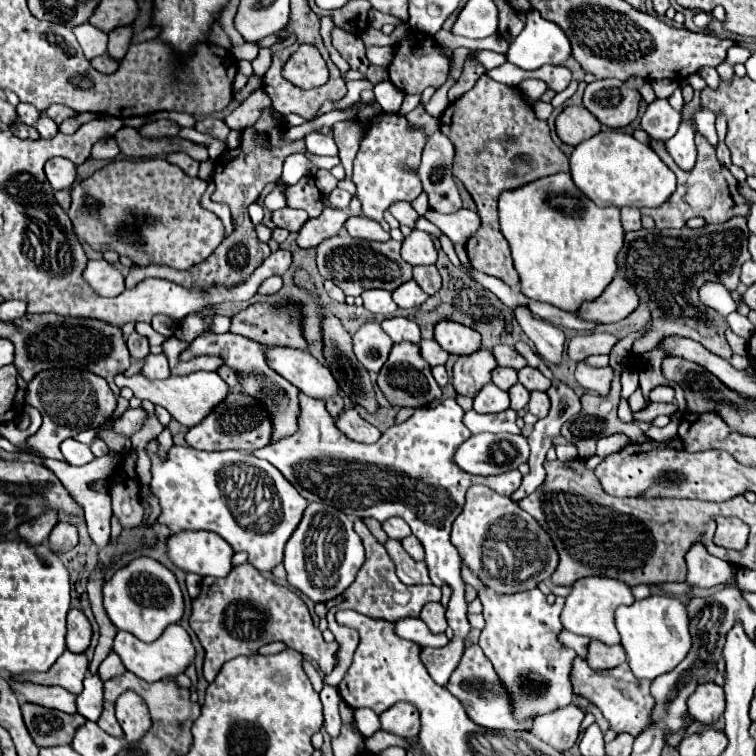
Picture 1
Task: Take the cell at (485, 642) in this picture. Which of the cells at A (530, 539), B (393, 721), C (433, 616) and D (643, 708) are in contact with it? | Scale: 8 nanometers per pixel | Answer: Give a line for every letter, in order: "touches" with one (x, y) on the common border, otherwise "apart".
A: touches (507, 593)
B: apart
C: apart
D: touches (569, 676)

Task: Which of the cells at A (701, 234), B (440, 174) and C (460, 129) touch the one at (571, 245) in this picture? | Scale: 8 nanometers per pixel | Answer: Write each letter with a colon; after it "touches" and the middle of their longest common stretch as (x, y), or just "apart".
A: touches (619, 252)
B: apart
C: touches (499, 224)

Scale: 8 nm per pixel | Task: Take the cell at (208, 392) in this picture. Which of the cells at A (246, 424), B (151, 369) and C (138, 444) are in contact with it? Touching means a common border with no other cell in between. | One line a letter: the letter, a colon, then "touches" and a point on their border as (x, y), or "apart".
A: touches (211, 410)
B: touches (154, 379)
C: touches (149, 401)

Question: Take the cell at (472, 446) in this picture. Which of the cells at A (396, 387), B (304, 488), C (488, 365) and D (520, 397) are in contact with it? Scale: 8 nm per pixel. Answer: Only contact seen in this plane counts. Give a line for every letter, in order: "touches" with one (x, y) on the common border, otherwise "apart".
A: apart
B: touches (472, 473)
C: apart
D: apart

